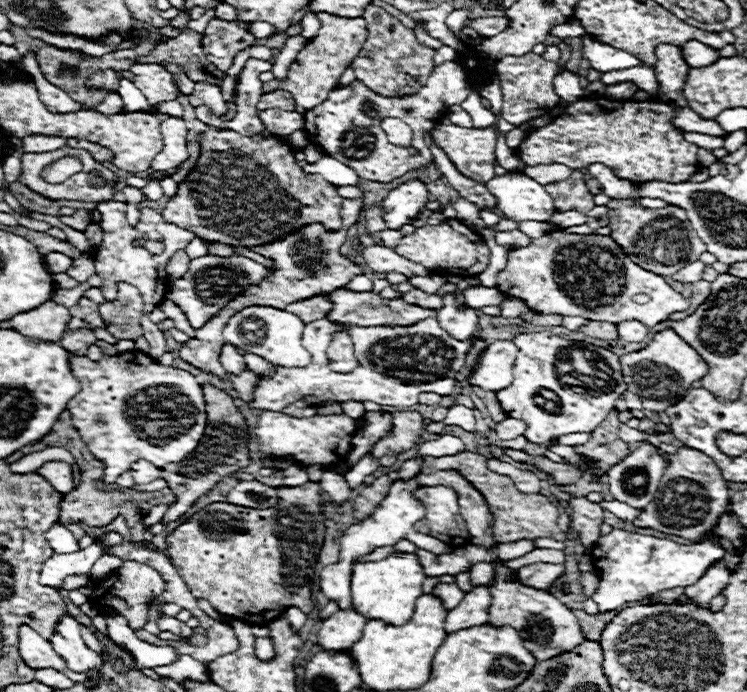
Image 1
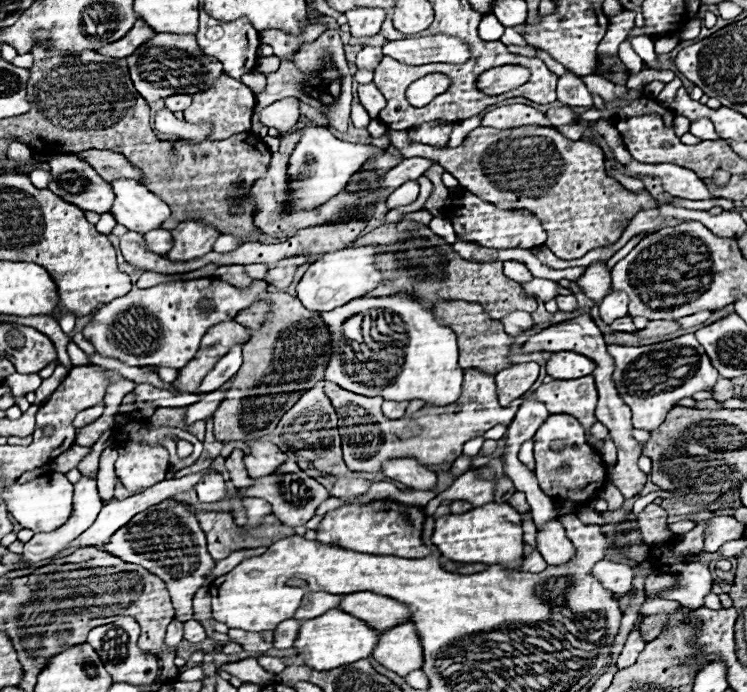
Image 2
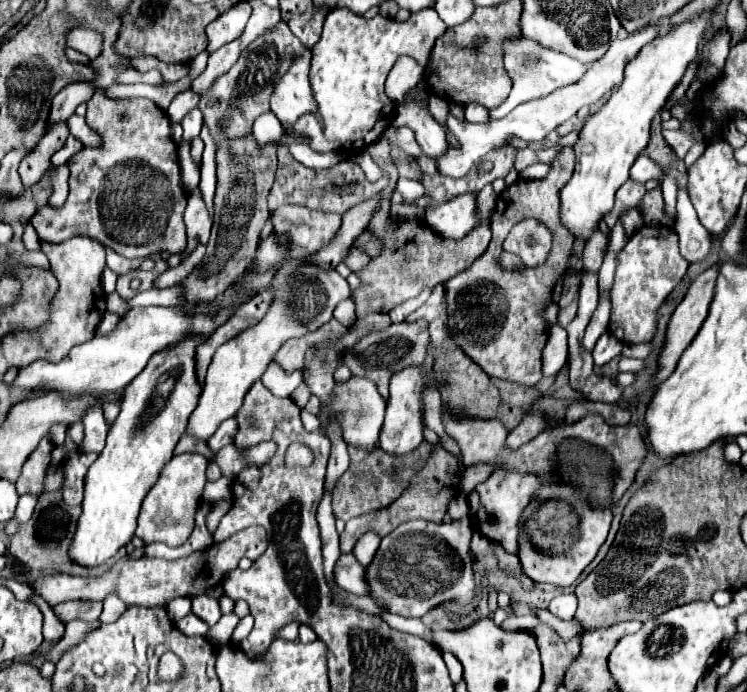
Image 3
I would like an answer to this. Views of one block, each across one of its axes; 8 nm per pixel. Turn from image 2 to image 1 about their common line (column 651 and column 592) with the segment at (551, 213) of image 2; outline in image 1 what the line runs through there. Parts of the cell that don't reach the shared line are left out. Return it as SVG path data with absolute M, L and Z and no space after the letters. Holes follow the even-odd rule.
M580 170L572 172L572 176L564 182L554 182L546 184L548 194L556 198L556 212L566 212L566 210L578 210L582 214L590 212L594 204L594 196L590 194L588 186L584 184L584 174Z

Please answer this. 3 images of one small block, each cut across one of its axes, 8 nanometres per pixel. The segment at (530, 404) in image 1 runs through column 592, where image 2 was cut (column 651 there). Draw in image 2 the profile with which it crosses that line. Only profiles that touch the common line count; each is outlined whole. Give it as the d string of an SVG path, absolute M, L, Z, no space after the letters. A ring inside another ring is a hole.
M684 334L680 338L652 344L652 346L608 346L608 352L616 360L614 384L620 396L632 410L632 426L642 430L654 430L664 422L670 408L676 406L680 398L688 398L694 392L708 390L720 374L710 364L708 354L696 342L694 334Z

